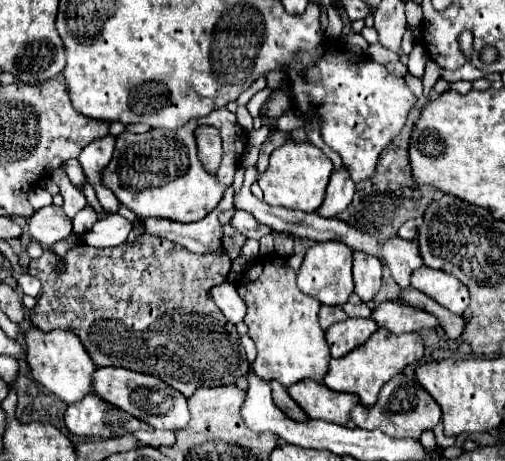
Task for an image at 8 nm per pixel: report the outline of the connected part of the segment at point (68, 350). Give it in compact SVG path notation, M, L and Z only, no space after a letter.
M32 328L30 332L26 332L26 360L34 380L38 380L46 390L60 396L68 404L78 402L92 392L92 382L94 382L92 376L96 364L90 360L90 354L82 346L80 338L70 330L42 332L38 328Z

